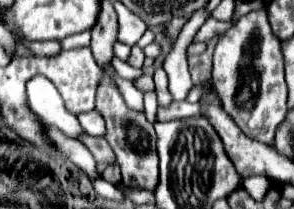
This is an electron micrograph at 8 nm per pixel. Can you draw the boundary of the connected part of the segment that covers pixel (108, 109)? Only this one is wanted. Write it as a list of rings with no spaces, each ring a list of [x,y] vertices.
[[[103,76],[101,84],[99,84],[95,108],[107,122],[105,138],[117,156],[117,164],[121,168],[123,182],[127,186],[137,186],[147,192],[153,192],[159,182],[159,160],[157,160],[157,150],[155,150],[155,130],[147,122],[145,114],[129,110],[121,98],[117,86],[107,76]]]

